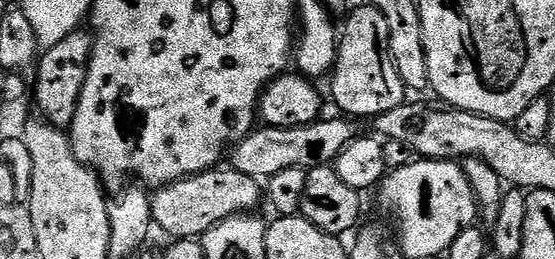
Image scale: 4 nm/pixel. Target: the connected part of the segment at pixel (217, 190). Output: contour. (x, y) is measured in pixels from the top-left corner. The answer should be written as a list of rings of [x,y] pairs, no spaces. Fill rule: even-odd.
[[[215,168],[205,170],[203,174],[194,174],[190,178],[181,178],[167,186],[157,187],[151,197],[151,216],[153,225],[171,239],[197,239],[216,224],[228,220],[237,214],[257,211],[258,201],[263,201],[264,186],[252,176],[233,168]]]

